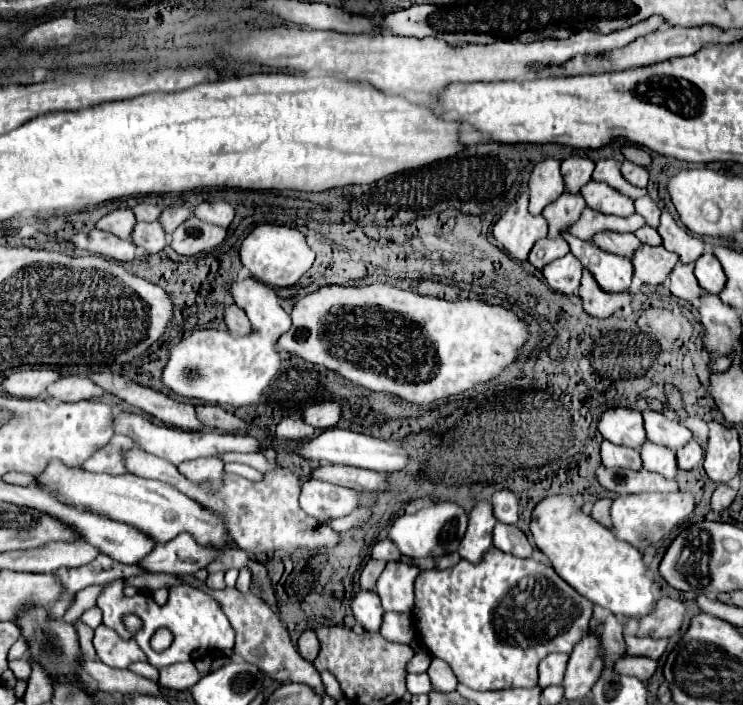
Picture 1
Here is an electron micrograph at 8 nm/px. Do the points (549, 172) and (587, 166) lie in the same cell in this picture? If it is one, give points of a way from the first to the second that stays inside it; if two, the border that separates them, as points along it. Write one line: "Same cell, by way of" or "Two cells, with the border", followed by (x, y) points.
Two cells, with the border (561, 160), (560, 171), (562, 174), (562, 179), (566, 191)

